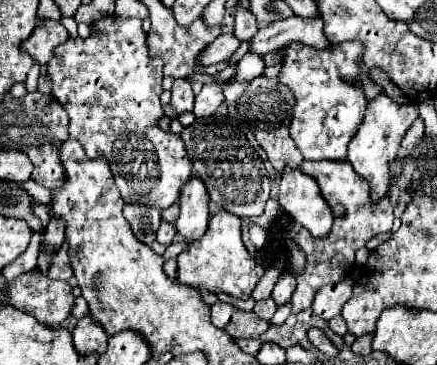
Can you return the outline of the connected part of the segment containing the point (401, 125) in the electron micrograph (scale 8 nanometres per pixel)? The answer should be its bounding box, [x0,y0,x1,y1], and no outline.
[348,94,418,204]

